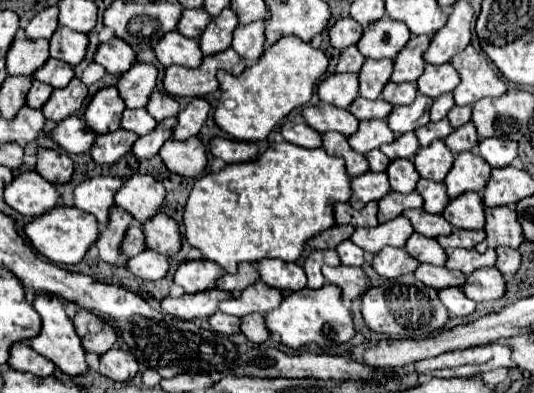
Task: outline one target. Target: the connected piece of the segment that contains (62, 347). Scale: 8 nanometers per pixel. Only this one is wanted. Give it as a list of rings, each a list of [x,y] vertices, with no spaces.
[[[39,293],[35,295],[35,301],[33,301],[33,307],[35,311],[41,315],[41,331],[37,337],[29,339],[29,345],[43,357],[47,357],[49,361],[55,363],[55,367],[59,367],[63,373],[67,375],[81,375],[87,371],[87,363],[85,363],[85,357],[83,357],[83,347],[81,347],[81,341],[73,329],[73,321],[65,315],[65,309],[61,305],[61,299],[55,297],[55,295],[49,295],[49,293]]]

